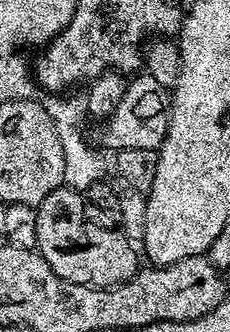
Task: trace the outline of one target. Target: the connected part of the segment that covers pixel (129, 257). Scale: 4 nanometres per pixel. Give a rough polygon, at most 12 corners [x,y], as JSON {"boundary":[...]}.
{"boundary":[[63,185],[36,209],[37,251],[64,281],[115,287],[140,270],[121,230]]}

